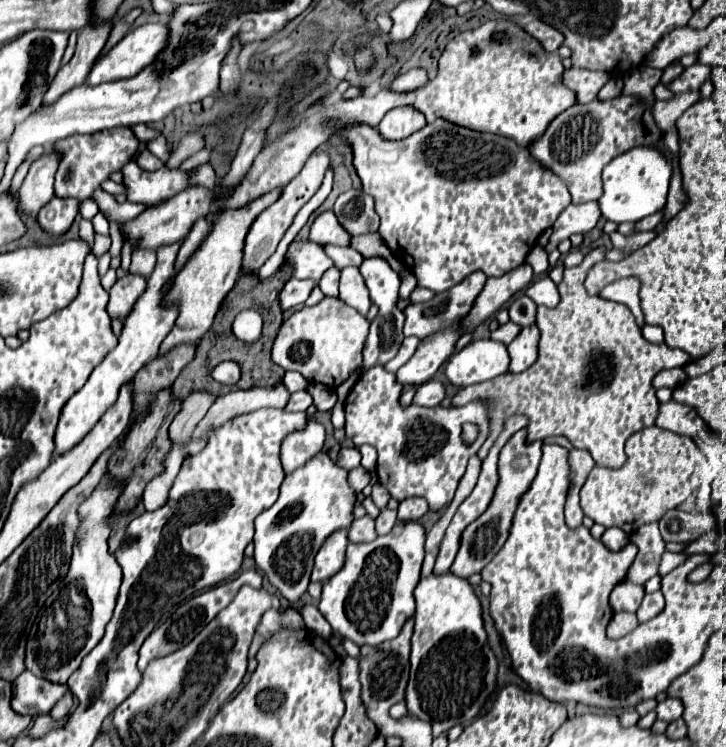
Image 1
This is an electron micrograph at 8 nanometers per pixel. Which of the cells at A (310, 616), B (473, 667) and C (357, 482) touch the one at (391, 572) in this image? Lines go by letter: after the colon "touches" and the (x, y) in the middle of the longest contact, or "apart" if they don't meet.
A: touches (325, 619)
B: touches (414, 597)
C: apart

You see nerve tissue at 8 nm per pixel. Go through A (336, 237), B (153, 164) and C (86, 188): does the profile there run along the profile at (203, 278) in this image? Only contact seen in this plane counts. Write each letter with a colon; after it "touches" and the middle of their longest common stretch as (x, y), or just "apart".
A: apart
B: apart
C: apart

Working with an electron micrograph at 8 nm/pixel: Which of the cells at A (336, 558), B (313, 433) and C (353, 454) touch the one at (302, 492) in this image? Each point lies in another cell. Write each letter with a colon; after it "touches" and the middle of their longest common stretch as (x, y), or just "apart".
A: touches (320, 548)
B: touches (304, 462)
C: touches (340, 466)

